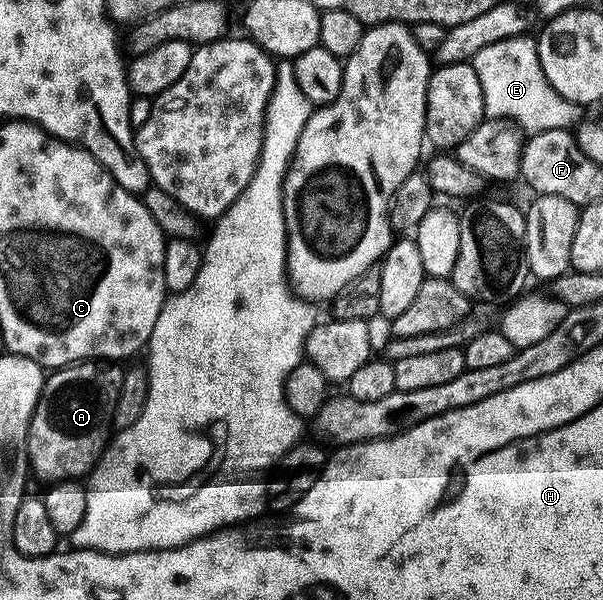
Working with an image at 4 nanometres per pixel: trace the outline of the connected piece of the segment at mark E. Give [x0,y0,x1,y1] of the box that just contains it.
[472,36,583,135]

